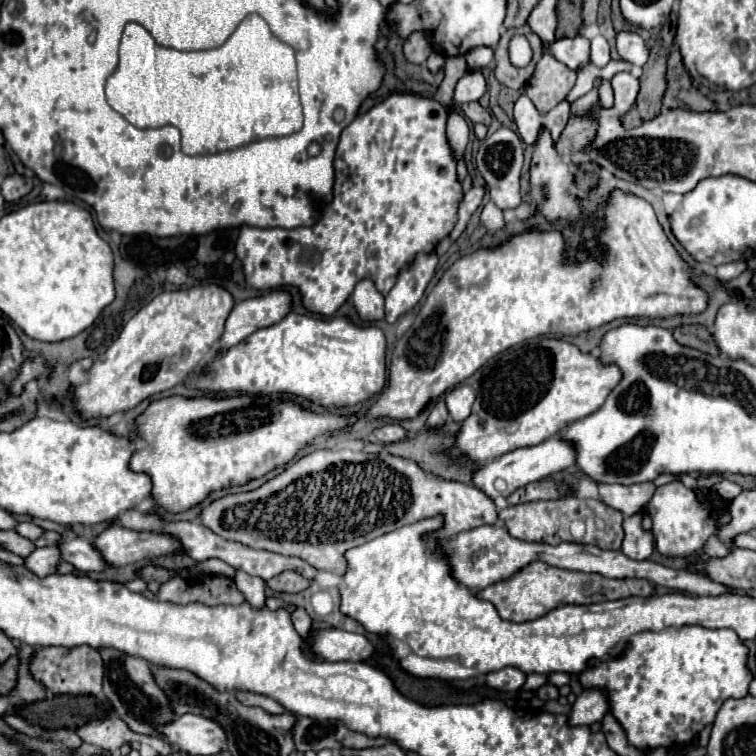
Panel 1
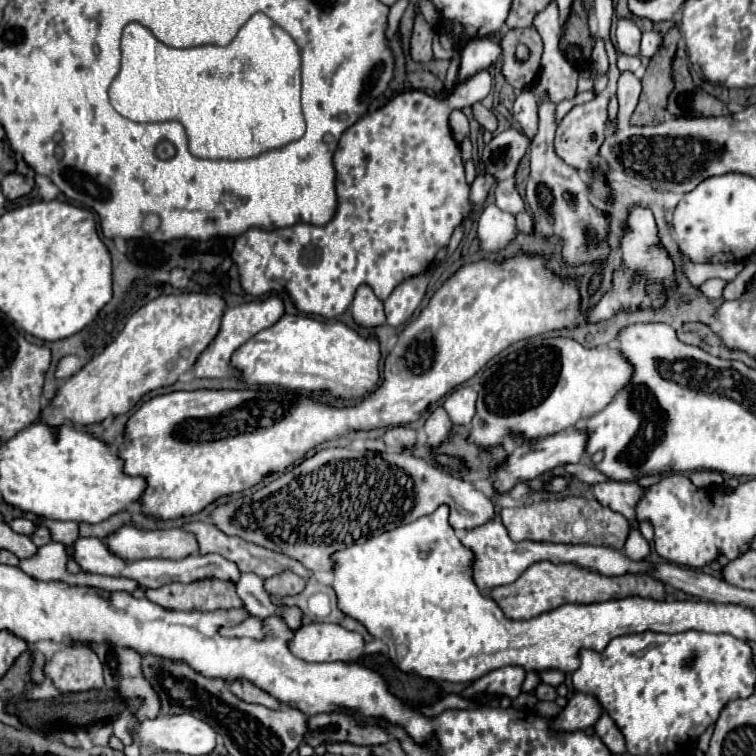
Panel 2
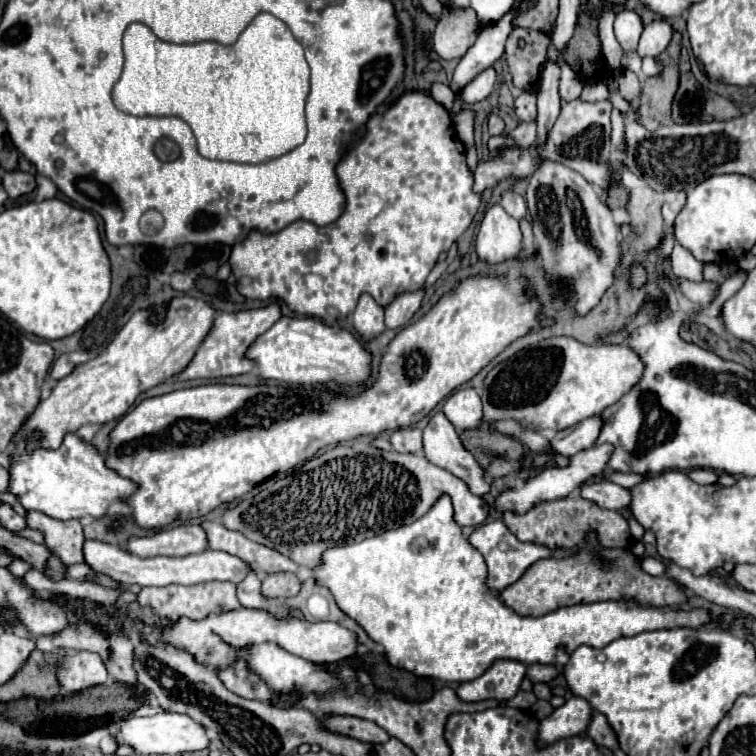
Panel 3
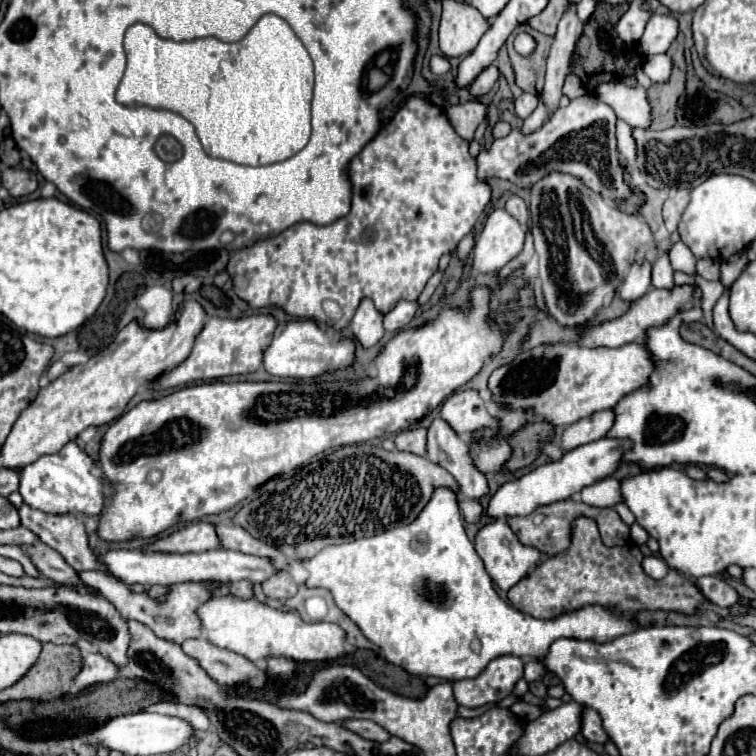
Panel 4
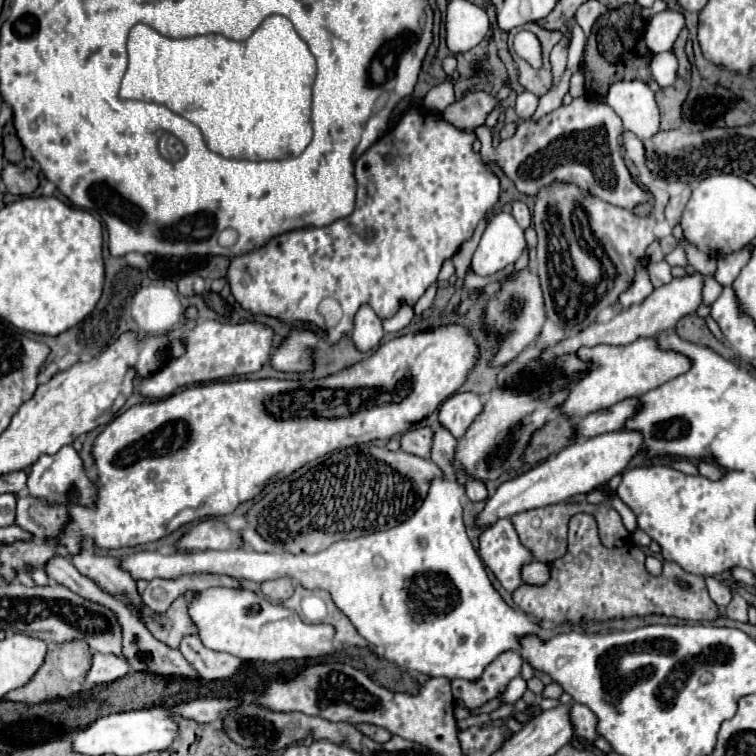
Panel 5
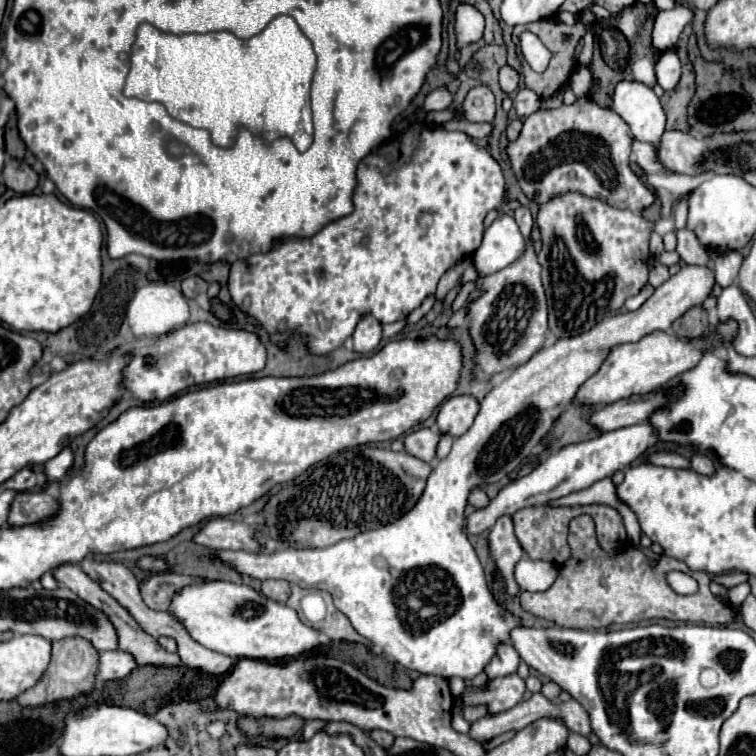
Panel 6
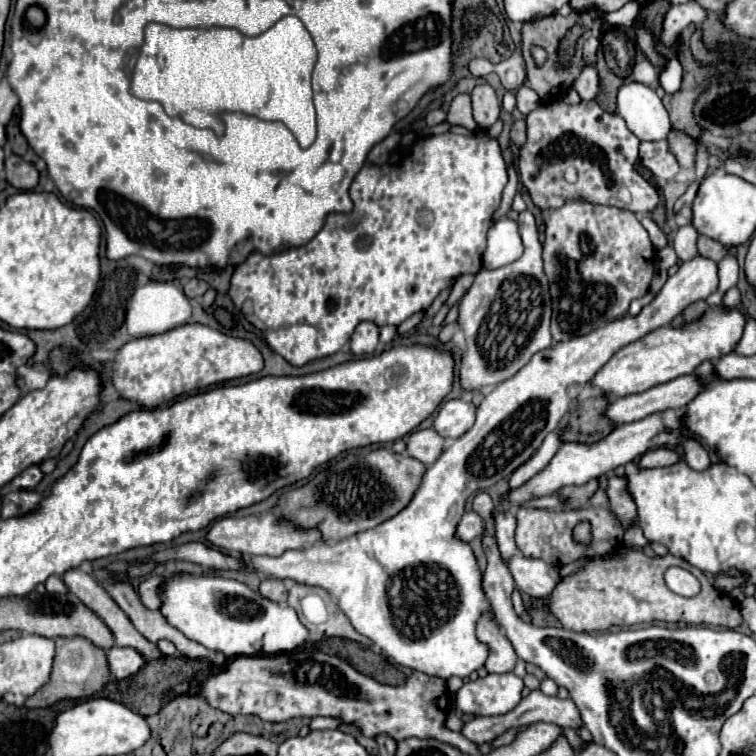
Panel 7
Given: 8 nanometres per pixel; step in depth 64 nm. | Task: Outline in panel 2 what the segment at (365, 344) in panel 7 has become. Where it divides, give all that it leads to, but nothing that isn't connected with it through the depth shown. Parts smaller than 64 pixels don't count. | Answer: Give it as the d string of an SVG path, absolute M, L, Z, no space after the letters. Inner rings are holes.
M368 284L358 286L352 300L352 316L360 326L380 326L386 324L382 300L376 298L374 290Z

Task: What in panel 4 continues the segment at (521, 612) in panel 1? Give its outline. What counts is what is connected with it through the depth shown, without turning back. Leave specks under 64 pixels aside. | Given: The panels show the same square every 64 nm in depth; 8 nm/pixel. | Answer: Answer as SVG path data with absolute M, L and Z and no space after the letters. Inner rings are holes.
M576 518L572 524L572 546L560 554L538 562L518 584L508 590L510 604L534 618L554 618L588 604L612 606L616 612L676 610L692 614L704 596L692 578L670 570L662 580L654 580L642 570L642 552L636 544L608 548L602 544L592 518Z

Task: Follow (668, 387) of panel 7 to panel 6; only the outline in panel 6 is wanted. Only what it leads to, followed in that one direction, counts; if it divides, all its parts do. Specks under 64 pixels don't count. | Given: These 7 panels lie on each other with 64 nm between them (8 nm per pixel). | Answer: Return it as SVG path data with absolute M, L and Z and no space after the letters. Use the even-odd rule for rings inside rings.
M650 392L644 396L628 396L618 402L612 402L608 406L596 408L590 416L588 422L598 428L600 432L610 432L618 430L624 426L640 424L644 422L656 408L666 404L666 396L662 392Z

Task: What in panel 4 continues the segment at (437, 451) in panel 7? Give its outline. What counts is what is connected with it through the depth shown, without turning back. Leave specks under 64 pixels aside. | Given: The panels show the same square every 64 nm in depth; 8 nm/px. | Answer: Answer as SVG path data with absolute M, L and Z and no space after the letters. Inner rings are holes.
M414 428L414 430L402 430L396 434L394 444L398 450L412 452L418 456L426 456L426 428Z

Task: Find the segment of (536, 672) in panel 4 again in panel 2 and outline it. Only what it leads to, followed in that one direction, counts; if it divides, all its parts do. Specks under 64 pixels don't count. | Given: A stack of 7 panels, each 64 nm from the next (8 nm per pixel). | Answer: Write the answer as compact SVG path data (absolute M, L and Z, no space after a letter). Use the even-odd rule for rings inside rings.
M546 670L546 672L540 672L540 678L542 678L544 684L550 684L550 686L557 687L564 682L566 674L560 672L560 670Z

